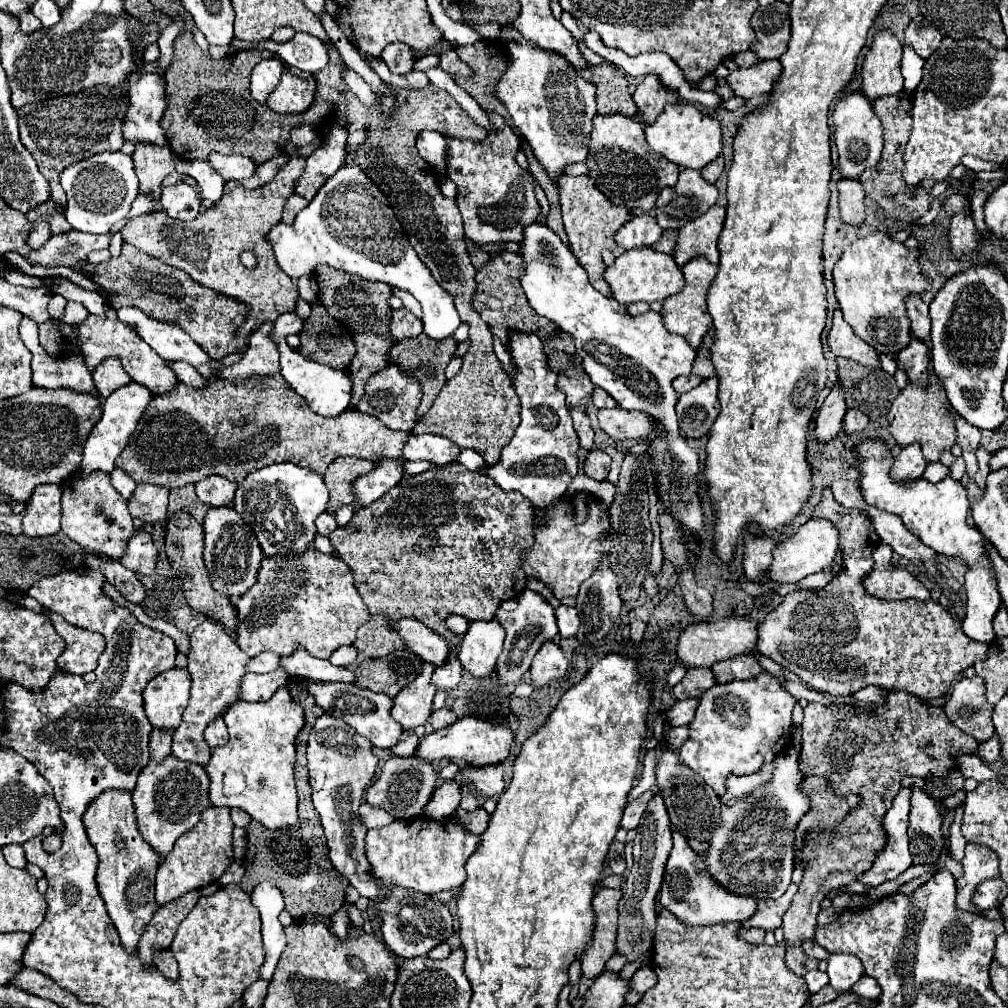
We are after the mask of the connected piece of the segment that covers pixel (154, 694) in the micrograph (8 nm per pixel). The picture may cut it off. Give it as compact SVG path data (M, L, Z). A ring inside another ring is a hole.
M172 668L158 674L144 690L144 710L156 730L176 730L190 698L190 674L186 668Z

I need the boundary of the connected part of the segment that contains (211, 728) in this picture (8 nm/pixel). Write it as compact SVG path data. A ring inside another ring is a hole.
M222 716L214 718L206 730L204 730L204 738L208 742L210 748L216 748L216 746L222 746L224 742L228 742L228 732L226 732L226 724L222 720Z

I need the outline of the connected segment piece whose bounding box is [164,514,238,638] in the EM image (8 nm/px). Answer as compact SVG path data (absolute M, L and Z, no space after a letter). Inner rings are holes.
M176 514L174 518L166 520L164 532L166 532L164 548L168 552L168 558L172 558L172 570L176 570L178 578L182 578L182 588L184 588L184 594L188 598L188 604L194 610L200 610L200 612L208 614L208 618L212 618L214 624L222 624L226 630L232 632L232 638L236 638L236 626L238 626L236 610L230 604L230 600L226 600L222 594L216 594L212 590L210 578L208 578L208 570L206 570L204 560L202 560L202 550L204 550L202 526L196 524L196 522L192 522L184 514Z

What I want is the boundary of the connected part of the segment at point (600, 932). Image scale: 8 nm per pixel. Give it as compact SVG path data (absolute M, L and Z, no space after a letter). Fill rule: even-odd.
M600 888L594 896L594 936L590 946L582 954L582 976L596 978L604 972L608 958L616 952L616 930L618 930L618 902L622 898L620 890Z

